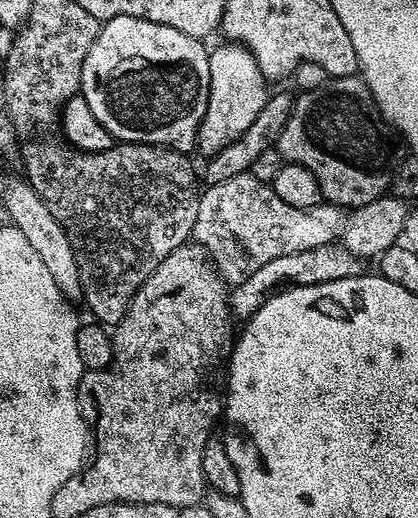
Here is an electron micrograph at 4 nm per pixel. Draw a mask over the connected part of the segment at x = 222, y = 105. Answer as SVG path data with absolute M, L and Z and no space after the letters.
M223 43L209 52L210 91L200 130L196 132L196 149L211 155L222 151L234 139L238 139L254 119L270 96L269 82L262 75L254 55L239 43Z

